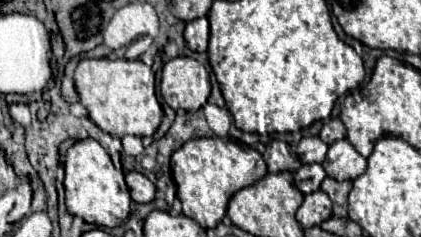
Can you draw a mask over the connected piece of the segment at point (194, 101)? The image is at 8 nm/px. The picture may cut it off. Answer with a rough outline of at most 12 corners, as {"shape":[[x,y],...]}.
{"shape":[[165,62],[161,96],[173,110],[197,112],[211,84],[203,64]]}

